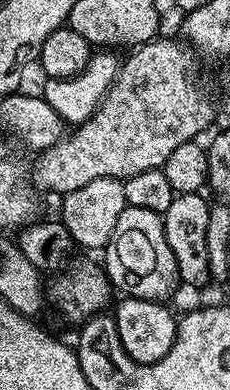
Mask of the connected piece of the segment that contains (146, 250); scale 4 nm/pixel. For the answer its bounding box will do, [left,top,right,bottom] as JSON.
[104,206,180,300]

